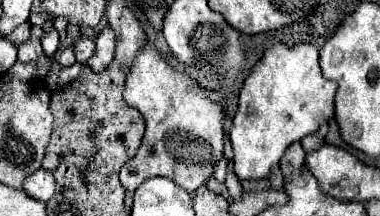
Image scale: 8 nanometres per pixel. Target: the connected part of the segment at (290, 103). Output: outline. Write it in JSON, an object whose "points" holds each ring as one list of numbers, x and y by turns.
{"points":[[270,46,262,60,252,68,240,90,240,104,230,130,236,176,240,180,266,178,270,168,280,162,284,150,292,142,314,134,324,120,334,116,336,88,336,82,322,76,318,50,314,46]]}

